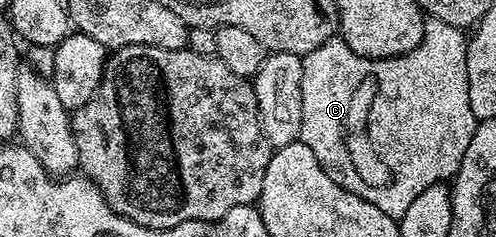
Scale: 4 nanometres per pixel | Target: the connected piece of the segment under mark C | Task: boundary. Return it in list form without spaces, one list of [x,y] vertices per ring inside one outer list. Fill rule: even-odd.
[[[427,17],[422,43],[416,48],[412,48],[412,52],[401,54],[395,58],[360,60],[360,55],[352,52],[352,48],[348,48],[348,44],[338,36],[328,39],[323,46],[304,55],[302,58],[302,132],[304,140],[308,144],[308,148],[312,148],[312,156],[316,156],[316,160],[320,160],[324,172],[328,172],[328,176],[332,176],[332,180],[336,180],[336,184],[340,184],[340,188],[348,188],[348,192],[360,196],[360,200],[368,200],[368,204],[376,204],[376,208],[380,208],[380,212],[397,220],[404,216],[404,212],[408,212],[408,204],[412,204],[412,200],[416,200],[416,196],[420,196],[420,192],[424,192],[424,188],[437,182],[445,183],[447,180],[453,179],[454,173],[458,171],[464,160],[464,152],[468,152],[468,144],[472,141],[474,130],[479,124],[479,119],[475,118],[472,110],[468,110],[468,103],[470,103],[468,100],[468,74],[464,74],[467,41],[467,35],[459,27],[444,24],[444,20]]]

